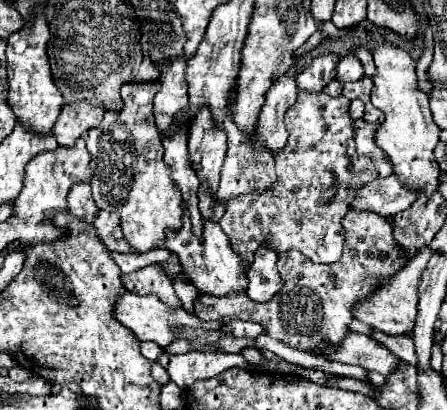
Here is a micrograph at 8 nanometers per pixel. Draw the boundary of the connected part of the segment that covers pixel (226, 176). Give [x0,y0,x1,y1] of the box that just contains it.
[217,109,277,205]

